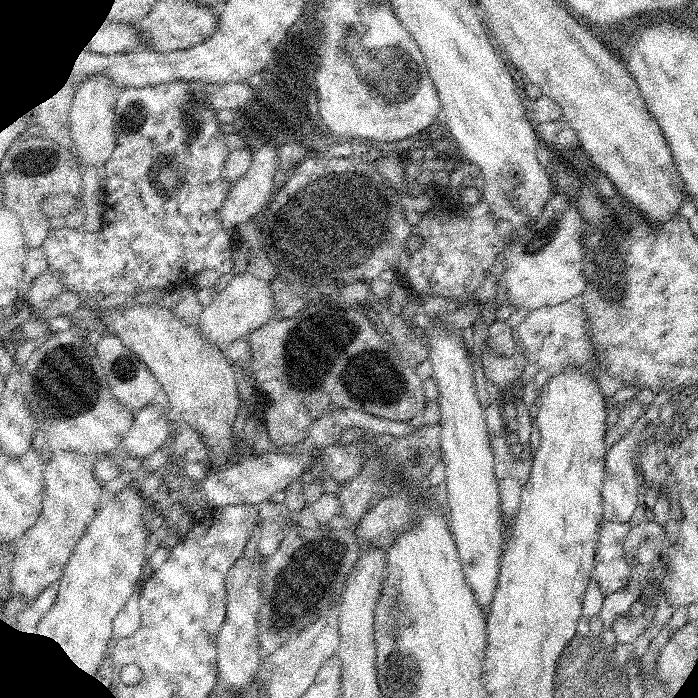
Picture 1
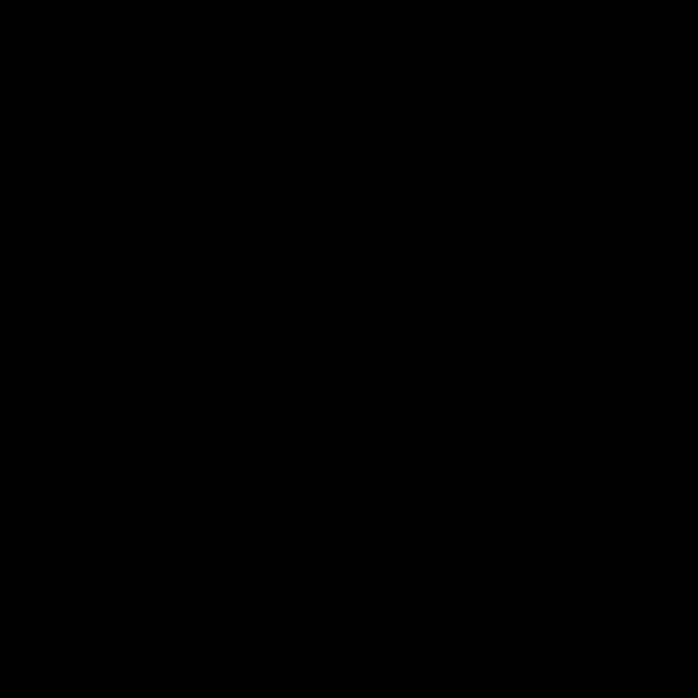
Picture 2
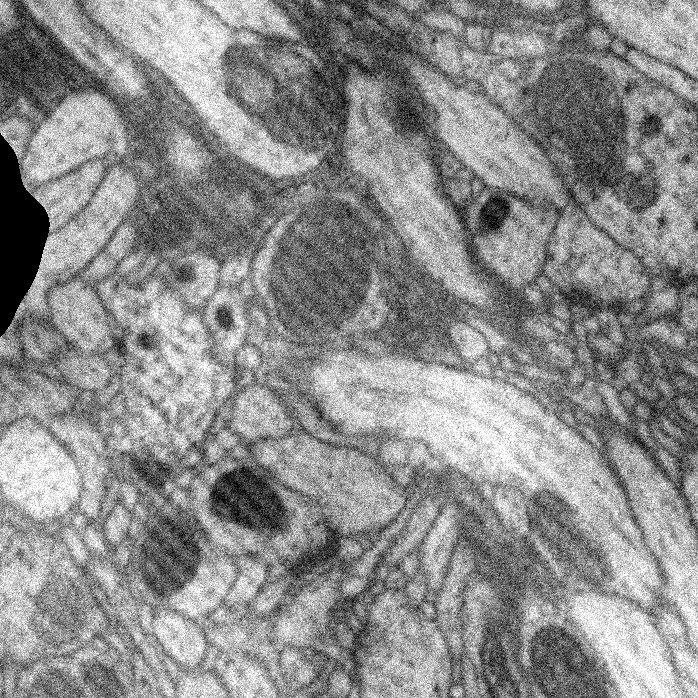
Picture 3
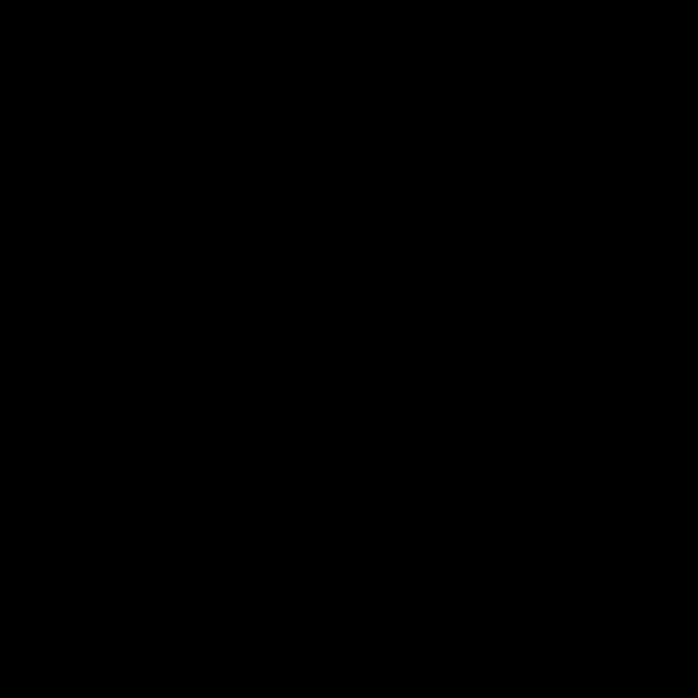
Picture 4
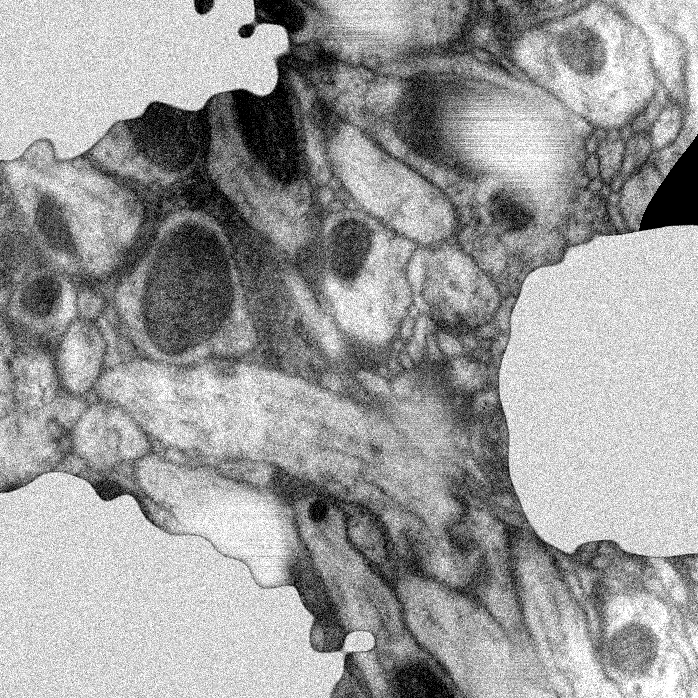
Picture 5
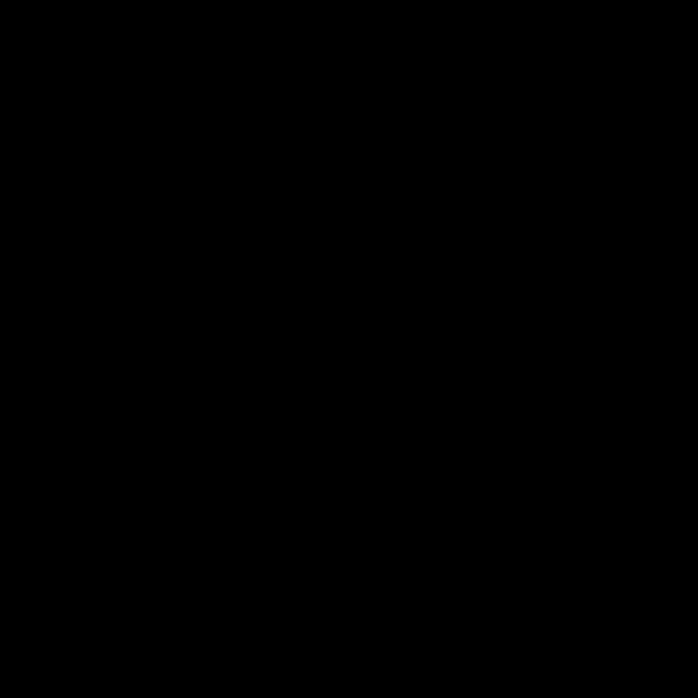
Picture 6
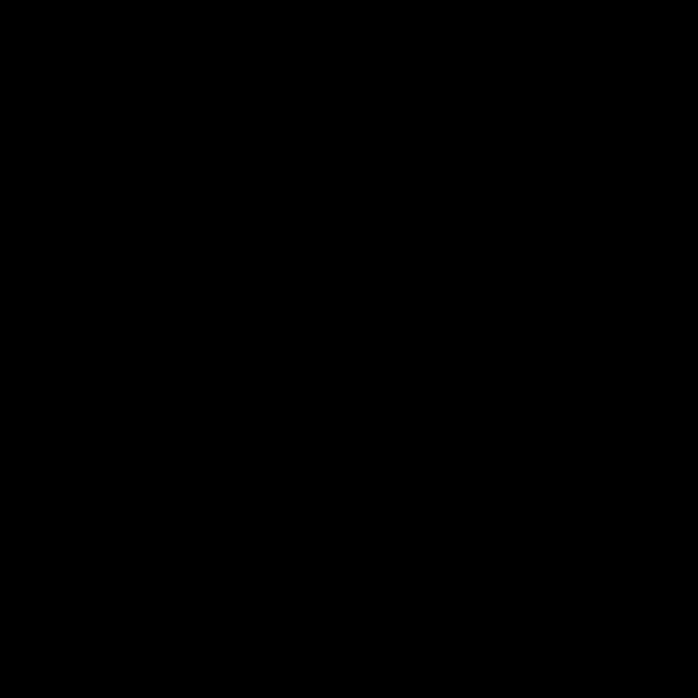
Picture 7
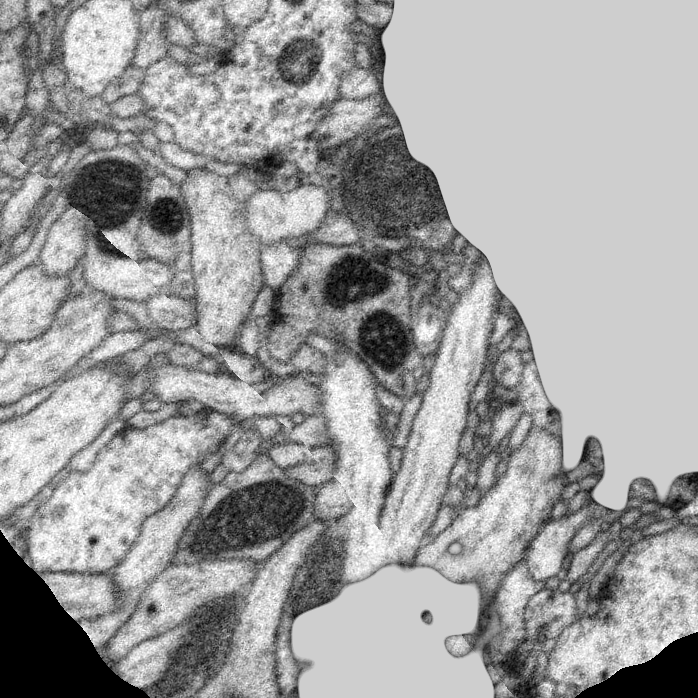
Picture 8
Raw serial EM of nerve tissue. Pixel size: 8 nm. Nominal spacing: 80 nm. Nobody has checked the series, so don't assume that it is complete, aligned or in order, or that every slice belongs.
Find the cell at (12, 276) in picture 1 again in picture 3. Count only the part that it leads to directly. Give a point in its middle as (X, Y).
(39, 476)

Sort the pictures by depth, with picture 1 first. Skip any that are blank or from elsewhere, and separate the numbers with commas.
1, 8, 3, 5

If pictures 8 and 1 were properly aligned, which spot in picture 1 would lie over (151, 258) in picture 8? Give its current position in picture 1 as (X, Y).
(130, 418)

